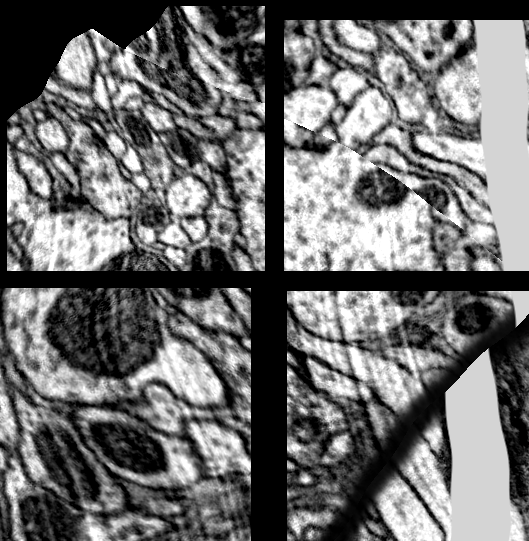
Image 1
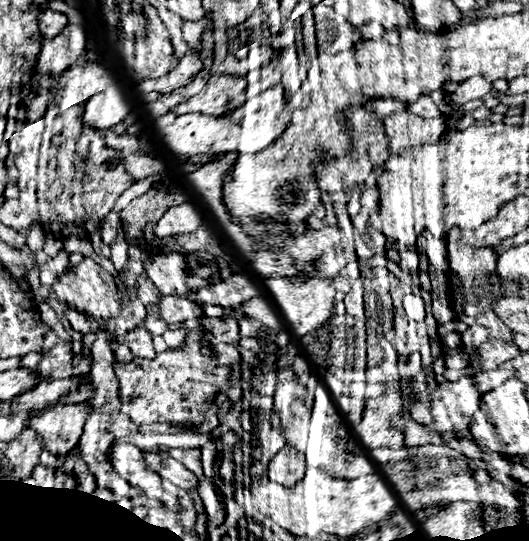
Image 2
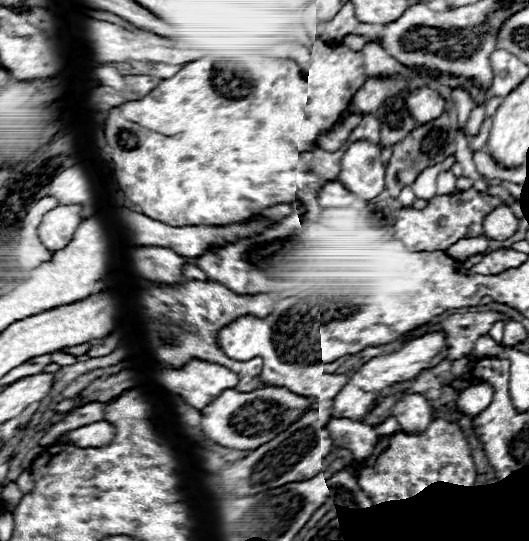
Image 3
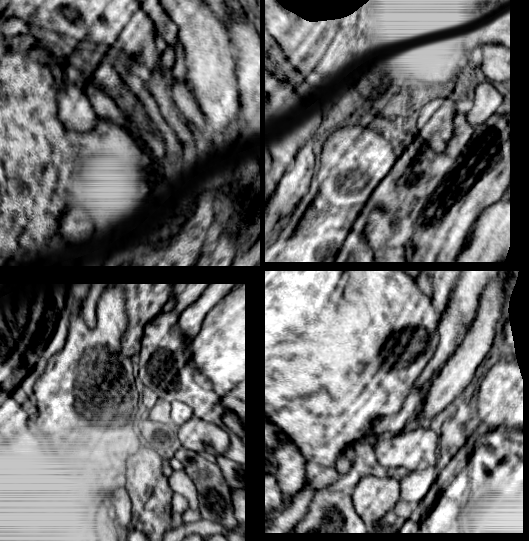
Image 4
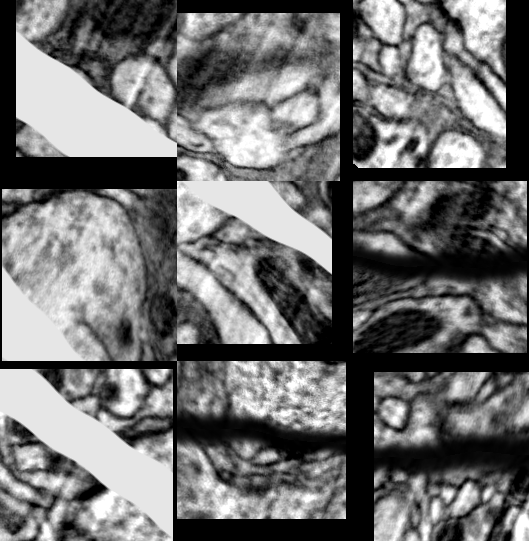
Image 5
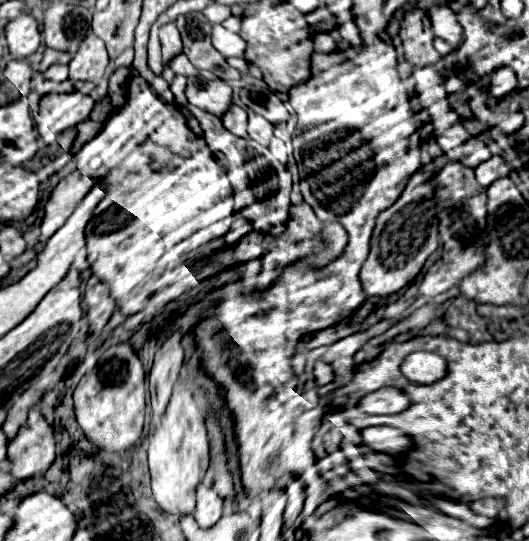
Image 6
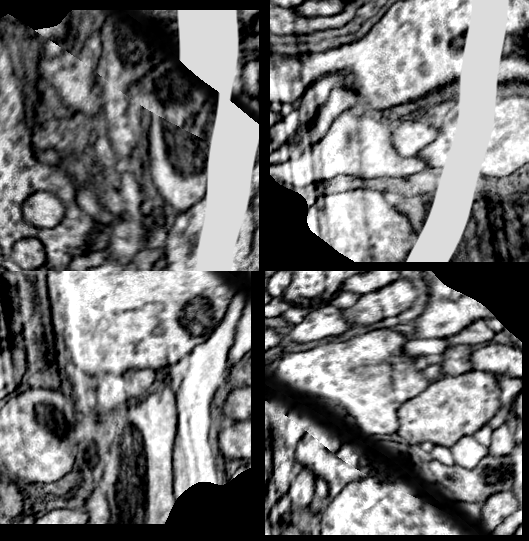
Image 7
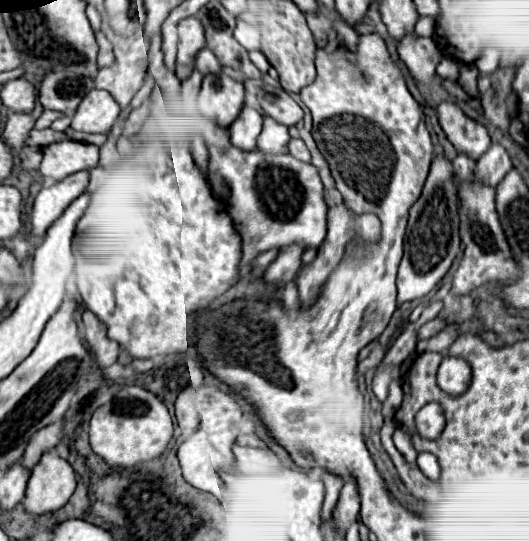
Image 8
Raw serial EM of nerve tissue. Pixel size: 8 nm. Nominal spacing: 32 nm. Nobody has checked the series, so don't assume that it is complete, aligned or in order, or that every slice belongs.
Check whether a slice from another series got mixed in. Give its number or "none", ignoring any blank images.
2

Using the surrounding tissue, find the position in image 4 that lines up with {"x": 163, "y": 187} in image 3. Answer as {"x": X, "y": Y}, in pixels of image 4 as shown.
{"x": 274, "y": 290}

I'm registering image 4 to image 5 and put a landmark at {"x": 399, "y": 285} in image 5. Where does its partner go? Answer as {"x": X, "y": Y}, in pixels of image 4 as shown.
{"x": 127, "y": 372}

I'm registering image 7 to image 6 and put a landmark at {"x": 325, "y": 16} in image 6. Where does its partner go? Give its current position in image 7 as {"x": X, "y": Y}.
{"x": 466, "y": 354}

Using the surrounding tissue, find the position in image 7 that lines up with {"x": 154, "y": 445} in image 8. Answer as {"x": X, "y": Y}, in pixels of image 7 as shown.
{"x": 2, "y": 437}

